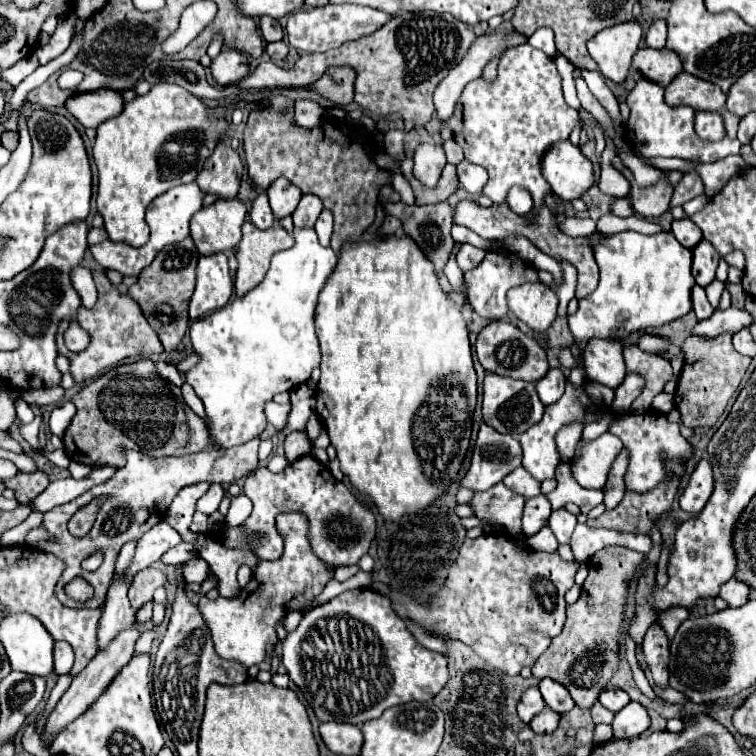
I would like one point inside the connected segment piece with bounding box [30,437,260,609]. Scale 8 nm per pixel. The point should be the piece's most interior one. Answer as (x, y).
(140, 493)

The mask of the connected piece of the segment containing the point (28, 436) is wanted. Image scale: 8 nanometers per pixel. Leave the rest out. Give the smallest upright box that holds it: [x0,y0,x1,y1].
[19,417,42,449]

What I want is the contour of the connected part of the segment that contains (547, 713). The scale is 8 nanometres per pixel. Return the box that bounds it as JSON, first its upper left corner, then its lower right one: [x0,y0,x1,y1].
[530,707,560,733]

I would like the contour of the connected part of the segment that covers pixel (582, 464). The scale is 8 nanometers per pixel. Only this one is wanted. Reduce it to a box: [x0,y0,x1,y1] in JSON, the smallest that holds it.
[574,433,622,489]

